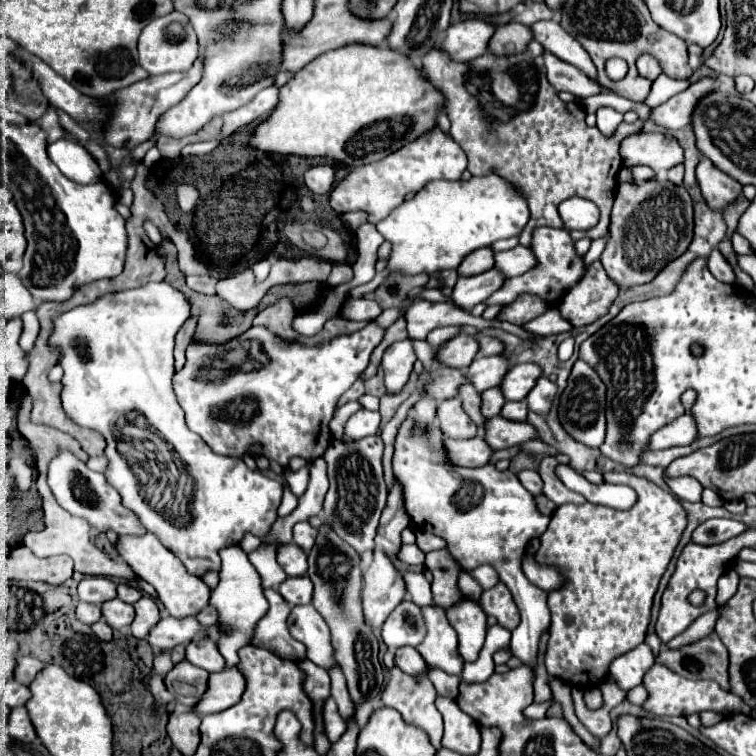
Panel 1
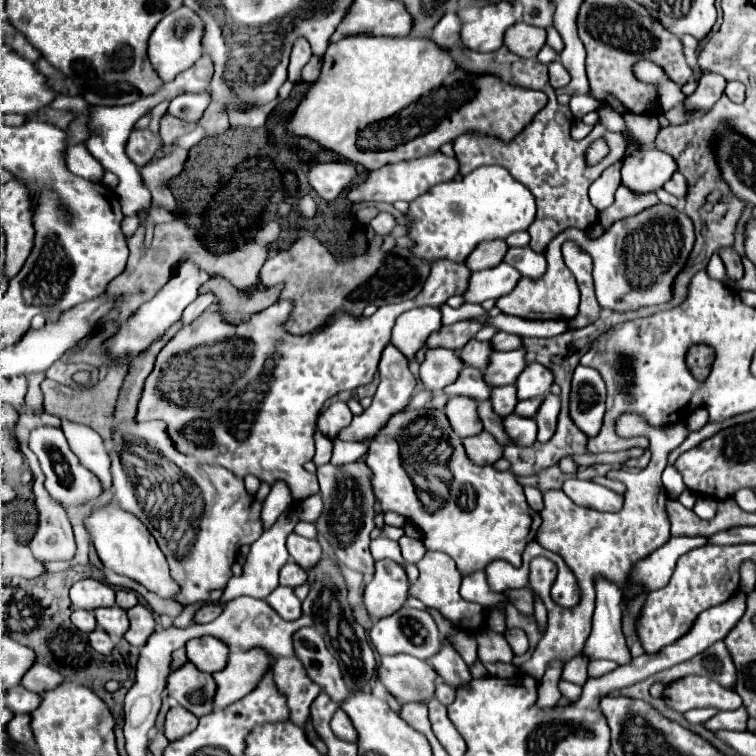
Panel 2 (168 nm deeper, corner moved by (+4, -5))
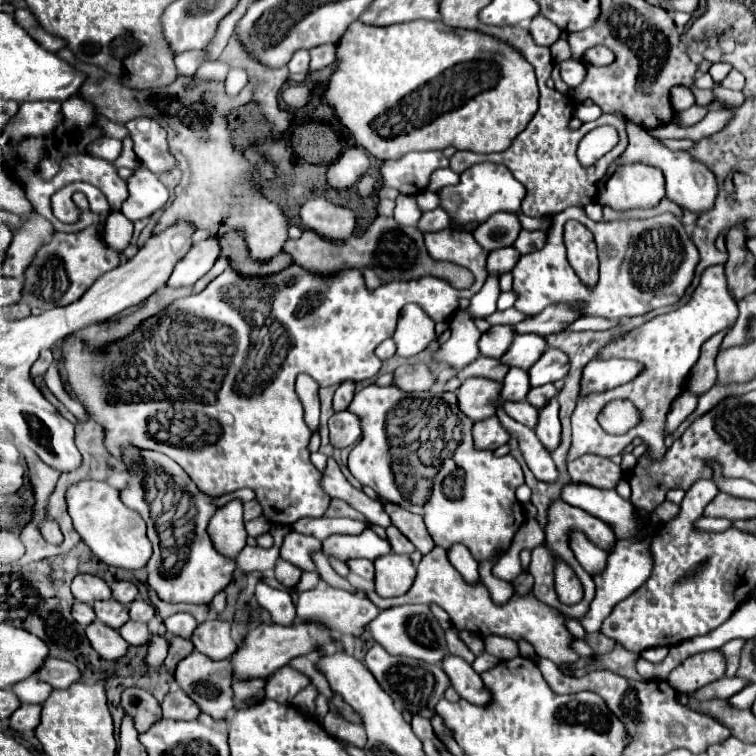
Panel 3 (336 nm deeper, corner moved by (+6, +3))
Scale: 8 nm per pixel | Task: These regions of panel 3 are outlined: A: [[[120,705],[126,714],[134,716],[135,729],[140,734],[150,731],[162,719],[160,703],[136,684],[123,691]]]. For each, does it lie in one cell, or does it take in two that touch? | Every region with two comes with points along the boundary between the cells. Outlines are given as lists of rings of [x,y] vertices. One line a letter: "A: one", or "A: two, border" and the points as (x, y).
A: one

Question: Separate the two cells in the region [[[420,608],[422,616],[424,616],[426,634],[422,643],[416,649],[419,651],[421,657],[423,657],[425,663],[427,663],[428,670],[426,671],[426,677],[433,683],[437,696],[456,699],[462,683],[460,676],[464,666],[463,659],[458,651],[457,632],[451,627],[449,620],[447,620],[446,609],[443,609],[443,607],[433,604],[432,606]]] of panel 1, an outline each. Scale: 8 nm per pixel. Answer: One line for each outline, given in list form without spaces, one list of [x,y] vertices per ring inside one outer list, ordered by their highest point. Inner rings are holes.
[[[436,604],[420,608],[422,616],[424,616],[426,634],[422,643],[416,647],[417,651],[419,651],[419,654],[427,663],[428,668],[437,668],[449,672],[450,675],[461,676],[464,662],[458,651],[457,632],[451,627],[449,620],[447,620],[446,609]]]
[[[428,668],[426,677],[433,683],[437,696],[456,699],[459,695],[459,688],[462,683],[460,676],[450,675],[449,672],[437,668]]]

